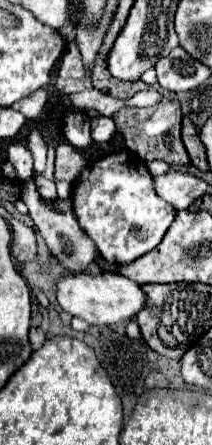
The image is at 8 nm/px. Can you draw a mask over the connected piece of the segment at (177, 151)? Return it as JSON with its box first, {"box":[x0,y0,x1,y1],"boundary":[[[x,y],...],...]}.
{"box":[112,84,190,164],"boundary":[[[154,84],[154,88],[164,94],[162,102],[158,106],[152,106],[152,108],[124,106],[120,112],[116,112],[112,116],[116,126],[118,126],[118,132],[124,136],[124,142],[126,142],[128,150],[132,150],[144,162],[152,162],[152,160],[158,158],[158,160],[164,160],[168,164],[190,164],[186,148],[182,144],[182,138],[180,138],[182,112],[180,112],[178,98],[176,98],[174,92],[168,92],[158,84]]]}

